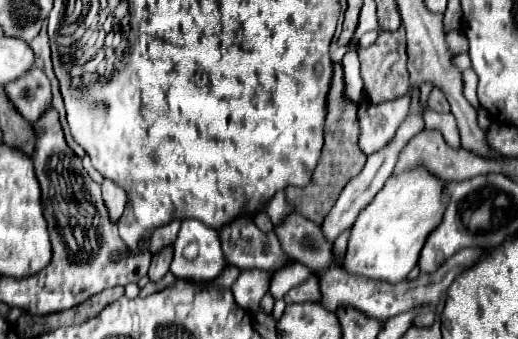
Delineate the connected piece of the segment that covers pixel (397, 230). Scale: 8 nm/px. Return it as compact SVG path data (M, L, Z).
M421 167L401 175L391 175L351 227L349 245L341 267L349 273L377 281L403 281L417 265L419 251L427 235L441 223L445 211L443 199L441 181Z

